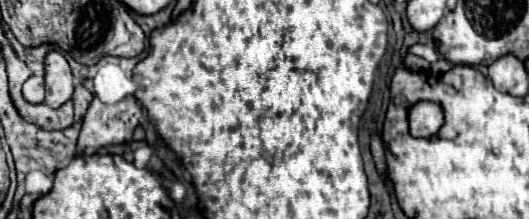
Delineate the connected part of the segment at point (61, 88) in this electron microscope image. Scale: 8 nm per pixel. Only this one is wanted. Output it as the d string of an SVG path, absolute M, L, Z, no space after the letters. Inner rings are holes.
M49 51L45 55L45 103L49 107L59 107L73 95L73 75L59 51Z

